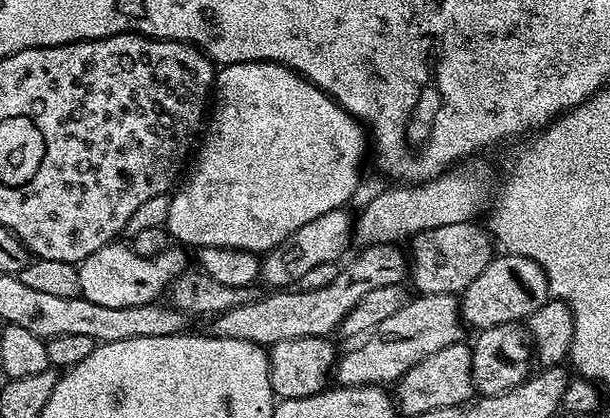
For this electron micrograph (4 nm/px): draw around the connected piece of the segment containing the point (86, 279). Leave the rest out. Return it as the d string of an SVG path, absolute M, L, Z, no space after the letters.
M113 242L94 250L81 260L76 273L80 283L80 295L98 306L142 306L161 299L174 282L184 275L190 264L190 256L180 246L169 246L157 256L140 257L127 243Z

